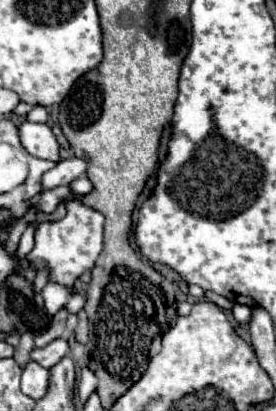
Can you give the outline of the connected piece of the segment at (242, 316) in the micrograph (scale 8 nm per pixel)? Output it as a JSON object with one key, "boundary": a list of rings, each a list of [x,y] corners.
{"boundary":[[[235,304],[233,306],[233,316],[239,324],[249,324],[251,322],[251,316],[253,316],[253,310],[249,306],[243,306],[243,304]]]}

